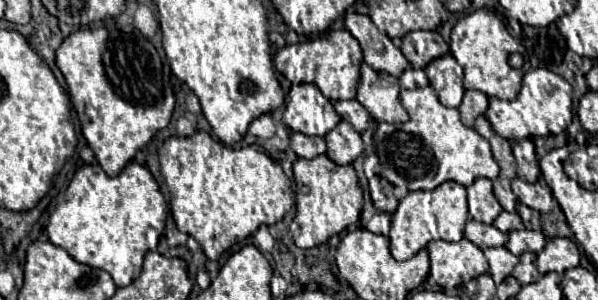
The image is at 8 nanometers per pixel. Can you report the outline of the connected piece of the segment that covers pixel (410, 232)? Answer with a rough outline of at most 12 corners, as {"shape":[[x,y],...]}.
{"shape":[[465,187],[411,191],[391,219],[391,255],[461,241]]}

